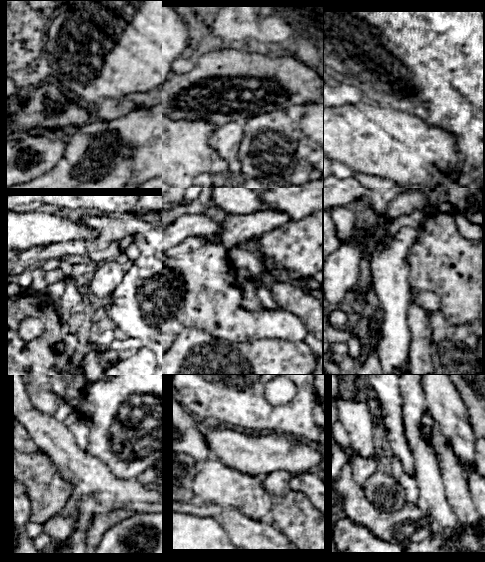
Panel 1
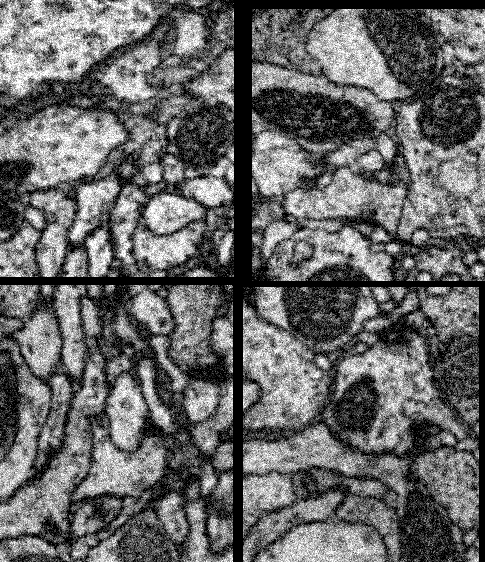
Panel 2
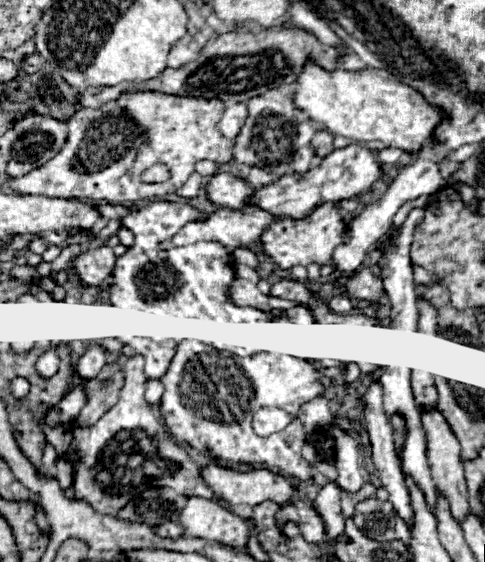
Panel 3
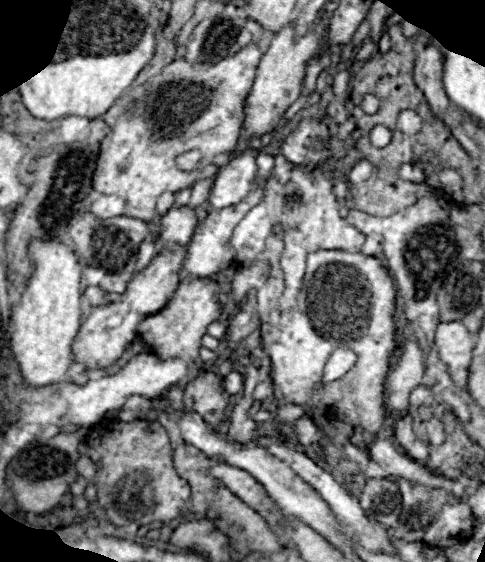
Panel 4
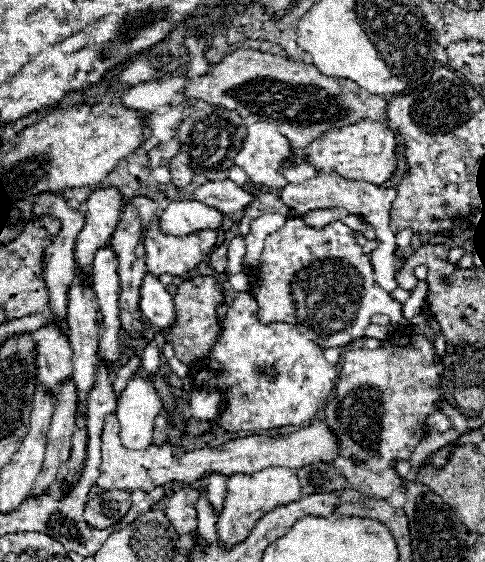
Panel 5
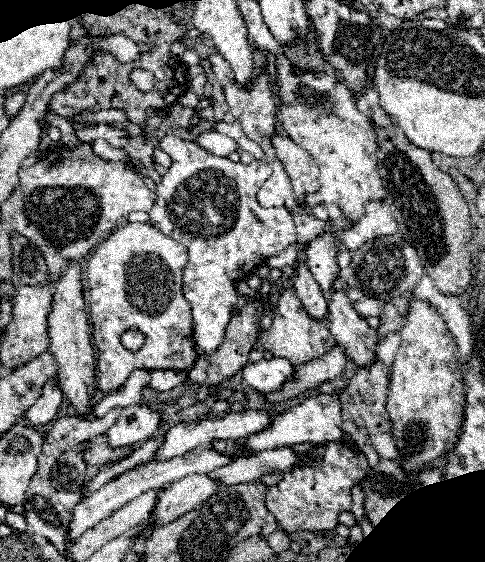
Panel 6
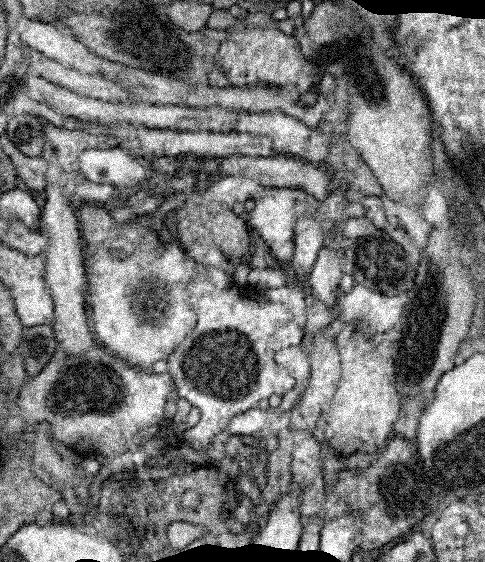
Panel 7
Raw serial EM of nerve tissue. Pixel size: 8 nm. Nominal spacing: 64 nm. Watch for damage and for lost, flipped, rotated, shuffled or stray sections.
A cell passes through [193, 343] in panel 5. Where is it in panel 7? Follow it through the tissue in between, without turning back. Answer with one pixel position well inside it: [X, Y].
[215, 226]

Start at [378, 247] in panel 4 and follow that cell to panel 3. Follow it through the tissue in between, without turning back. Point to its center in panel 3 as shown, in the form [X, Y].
[153, 390]

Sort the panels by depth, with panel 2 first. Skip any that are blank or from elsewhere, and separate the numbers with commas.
2, 5, 7, 6, 1, 3, 4

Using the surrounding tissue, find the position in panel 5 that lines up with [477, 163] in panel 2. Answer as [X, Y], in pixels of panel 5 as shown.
[468, 155]

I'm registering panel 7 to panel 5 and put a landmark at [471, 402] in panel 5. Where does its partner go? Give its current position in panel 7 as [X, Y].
[106, 502]

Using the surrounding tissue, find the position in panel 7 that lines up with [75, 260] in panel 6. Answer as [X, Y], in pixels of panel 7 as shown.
[83, 339]

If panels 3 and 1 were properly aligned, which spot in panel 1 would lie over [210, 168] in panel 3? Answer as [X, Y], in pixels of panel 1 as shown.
[208, 183]

